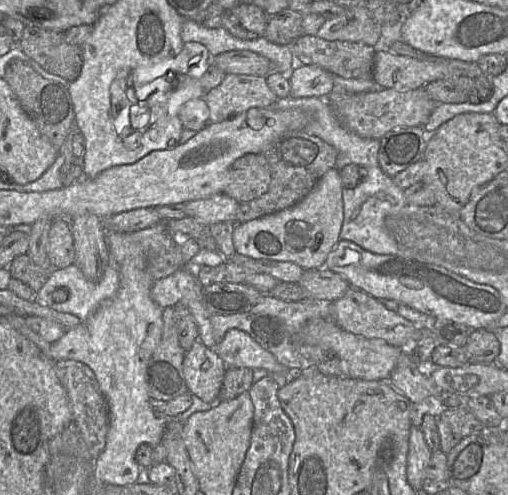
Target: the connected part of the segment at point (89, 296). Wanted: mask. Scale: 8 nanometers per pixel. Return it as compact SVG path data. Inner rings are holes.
M72 264L65 268L53 268L46 282L32 300L57 312L73 314L83 322L94 313L102 301L115 295L119 284L119 272L116 266L107 266L101 278L94 282L86 279L79 267ZM58 287L68 290L68 299L65 302L57 303L51 297L52 292Z

